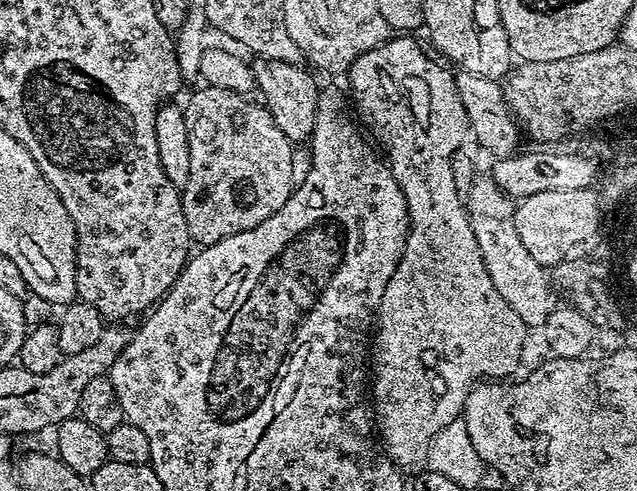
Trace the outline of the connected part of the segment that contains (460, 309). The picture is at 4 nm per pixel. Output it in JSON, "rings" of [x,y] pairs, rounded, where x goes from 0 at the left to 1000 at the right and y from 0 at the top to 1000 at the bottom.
{"rings":[[[630,69],[622,77],[614,77],[604,90],[597,90],[589,102],[557,118],[557,126],[545,149],[549,179],[546,185],[551,189],[559,234],[562,238],[567,234],[579,251],[581,265],[592,275],[593,287],[590,285],[590,291],[593,295],[598,291],[611,308],[608,332],[617,344],[620,371],[626,371],[626,379],[633,387],[633,403],[639,411],[639,428],[642,430],[642,485],[636,495],[636,513],[623,536],[620,558],[614,558],[614,574],[608,574],[608,591],[601,591],[595,650],[589,660],[589,690],[582,701],[582,758],[586,764],[582,821],[589,833],[589,872],[595,882],[595,896],[601,906],[604,927],[631,957],[648,951],[653,955],[667,945],[670,916],[677,916],[677,900],[683,900],[683,884],[689,884],[689,876],[708,868],[708,859],[725,853],[733,811],[750,778],[760,776],[763,770],[804,768],[799,764],[810,754],[812,739],[818,733],[818,715],[824,709],[824,678],[827,678],[827,666],[816,652],[815,640],[783,603],[783,593],[777,591],[771,566],[766,564],[760,534],[755,530],[754,505],[747,497],[746,477],[741,475],[725,393],[719,391],[714,356],[710,354],[711,318],[725,308],[728,293],[724,291],[728,289],[730,277],[733,285],[738,275],[733,224],[727,224],[721,183],[711,165],[713,149],[697,128],[692,128],[694,132],[684,130],[647,77],[648,73],[642,69]]]}

